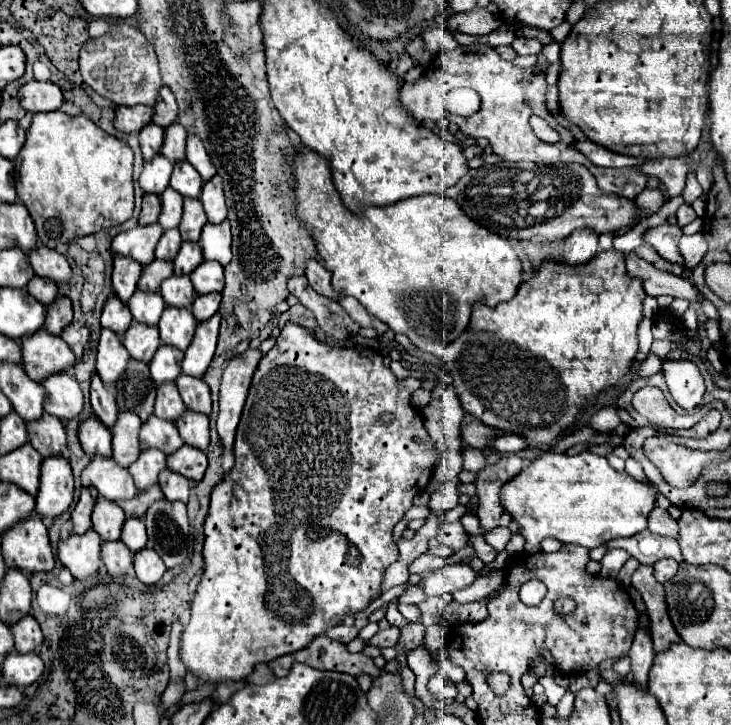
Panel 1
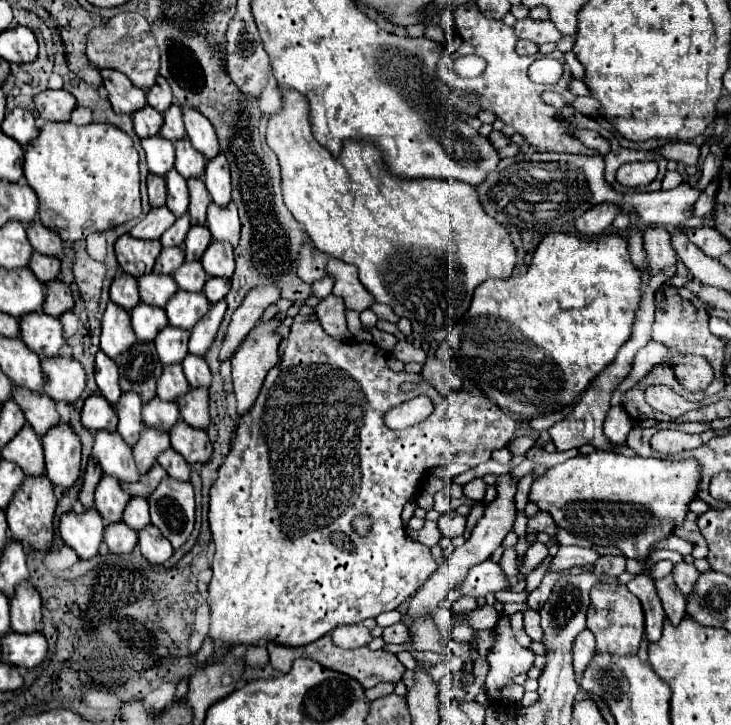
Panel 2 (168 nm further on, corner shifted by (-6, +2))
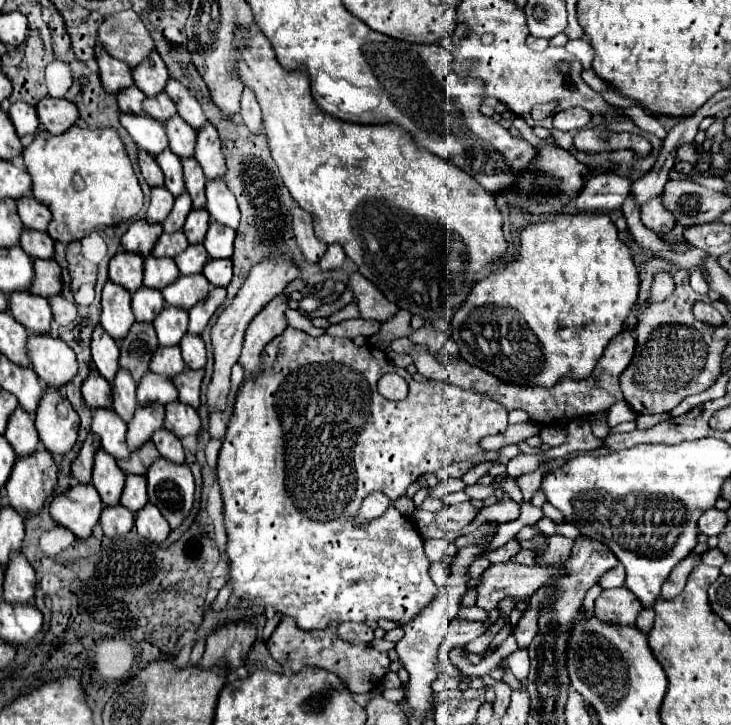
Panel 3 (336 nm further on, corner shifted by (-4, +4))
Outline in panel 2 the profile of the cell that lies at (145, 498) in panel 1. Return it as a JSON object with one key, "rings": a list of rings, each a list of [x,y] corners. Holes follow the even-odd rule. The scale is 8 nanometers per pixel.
{"rings":[[[154,464],[152,470],[146,476],[140,476],[140,480],[136,484],[126,484],[126,490],[130,496],[142,496],[148,498],[150,492],[154,492],[154,488],[166,478],[166,470],[160,464]]]}

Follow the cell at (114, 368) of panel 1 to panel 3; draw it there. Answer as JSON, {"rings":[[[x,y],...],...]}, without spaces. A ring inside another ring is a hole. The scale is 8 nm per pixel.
{"rings":[[[106,282],[102,290],[102,316],[100,326],[114,338],[122,340],[130,326],[134,324],[134,314],[130,310],[130,294],[116,282]]]}

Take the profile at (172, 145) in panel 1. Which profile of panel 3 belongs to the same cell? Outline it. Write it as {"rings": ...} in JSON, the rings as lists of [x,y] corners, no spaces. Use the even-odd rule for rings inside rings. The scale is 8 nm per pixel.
{"rings":[[[164,92],[164,94],[156,94],[156,98],[144,98],[144,112],[160,122],[166,122],[170,116],[176,114],[176,106]]]}

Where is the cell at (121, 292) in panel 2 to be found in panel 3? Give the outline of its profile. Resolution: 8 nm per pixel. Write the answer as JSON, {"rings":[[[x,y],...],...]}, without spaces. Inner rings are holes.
{"rings":[[[118,252],[116,258],[110,262],[110,280],[122,284],[126,290],[136,292],[142,286],[142,272],[144,272],[144,258],[138,254]]]}

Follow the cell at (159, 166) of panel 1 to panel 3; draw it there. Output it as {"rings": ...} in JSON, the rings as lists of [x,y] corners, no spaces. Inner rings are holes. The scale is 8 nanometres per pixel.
{"rings":[[[120,112],[118,118],[120,118],[120,124],[132,136],[132,140],[136,142],[138,148],[146,150],[152,156],[158,156],[164,148],[168,148],[168,136],[166,136],[162,122],[148,118],[148,114],[136,116],[136,114]]]}

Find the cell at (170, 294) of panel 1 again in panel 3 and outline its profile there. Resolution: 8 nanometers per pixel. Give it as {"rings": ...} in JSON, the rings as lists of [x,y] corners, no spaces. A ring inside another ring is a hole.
{"rings":[[[204,244],[188,246],[184,250],[184,254],[178,254],[174,258],[174,262],[178,264],[182,274],[198,274],[198,272],[202,272],[204,264],[208,262],[208,252],[204,250]]]}

